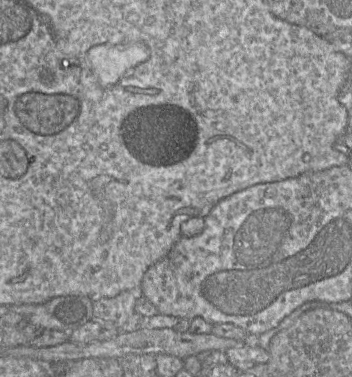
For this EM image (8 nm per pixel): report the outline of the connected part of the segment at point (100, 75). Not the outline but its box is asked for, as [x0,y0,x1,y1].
[87,43,148,88]

